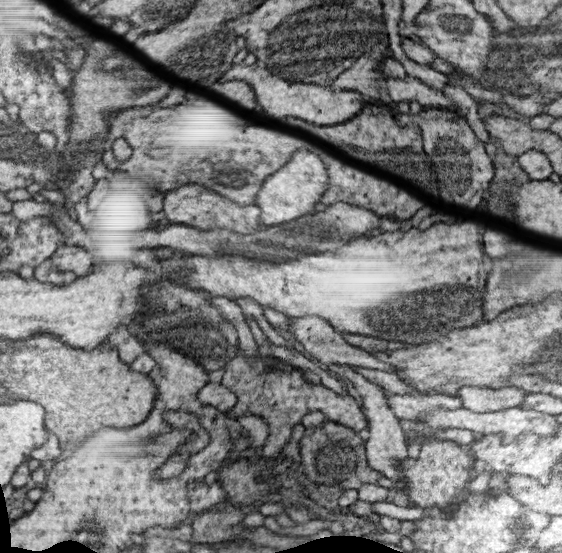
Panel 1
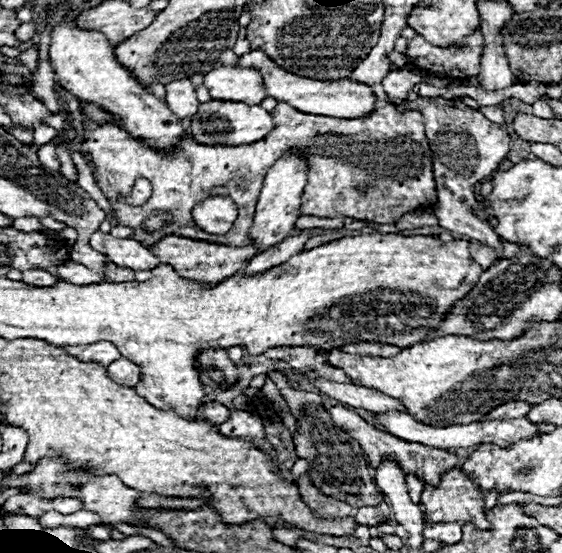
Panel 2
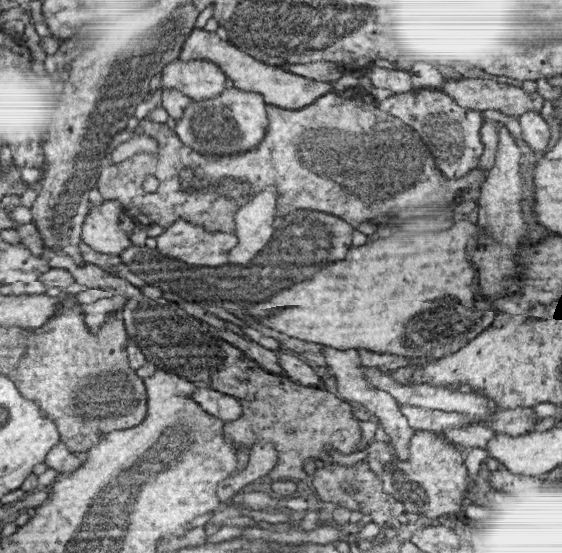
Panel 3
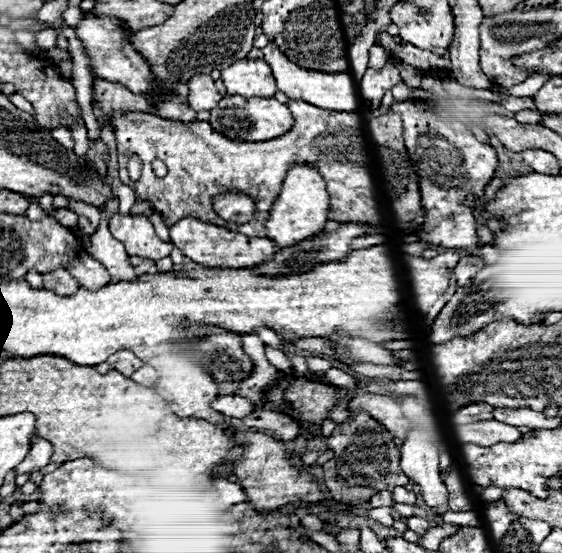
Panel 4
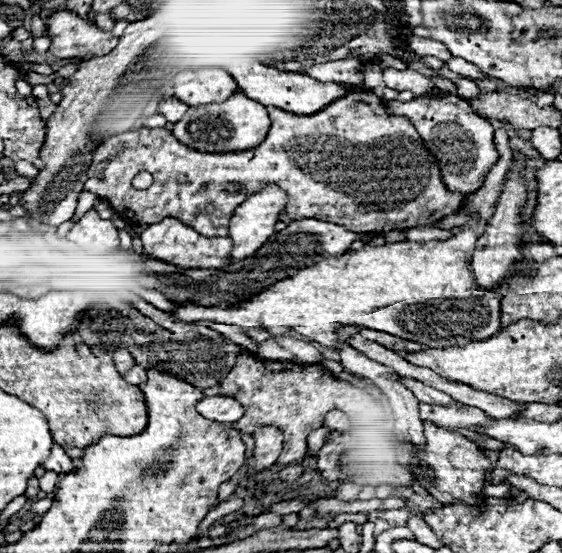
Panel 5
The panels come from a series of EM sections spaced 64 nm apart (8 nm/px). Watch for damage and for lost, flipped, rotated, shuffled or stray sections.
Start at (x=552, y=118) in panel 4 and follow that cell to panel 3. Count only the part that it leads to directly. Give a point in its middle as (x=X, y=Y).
(x=551, y=93)

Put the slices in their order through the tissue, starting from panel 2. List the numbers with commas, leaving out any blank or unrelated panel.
2, 4, 1, 5, 3

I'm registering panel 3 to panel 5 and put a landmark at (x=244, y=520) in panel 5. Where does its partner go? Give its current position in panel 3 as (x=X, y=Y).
(x=242, y=522)

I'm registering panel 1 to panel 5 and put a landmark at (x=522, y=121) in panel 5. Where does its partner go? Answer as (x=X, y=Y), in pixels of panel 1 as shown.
(x=513, y=140)

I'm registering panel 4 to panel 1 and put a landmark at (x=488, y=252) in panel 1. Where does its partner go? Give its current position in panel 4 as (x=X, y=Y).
(x=457, y=281)

